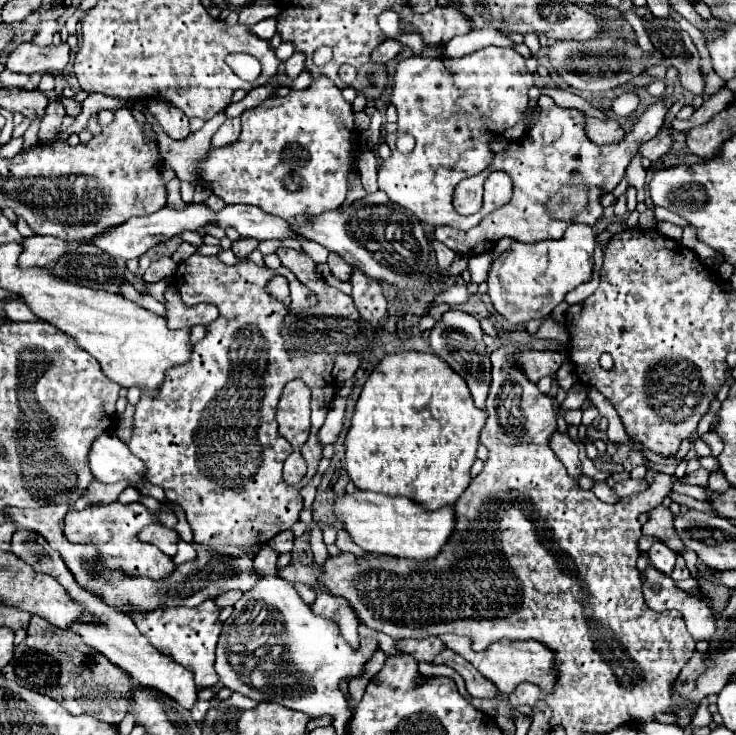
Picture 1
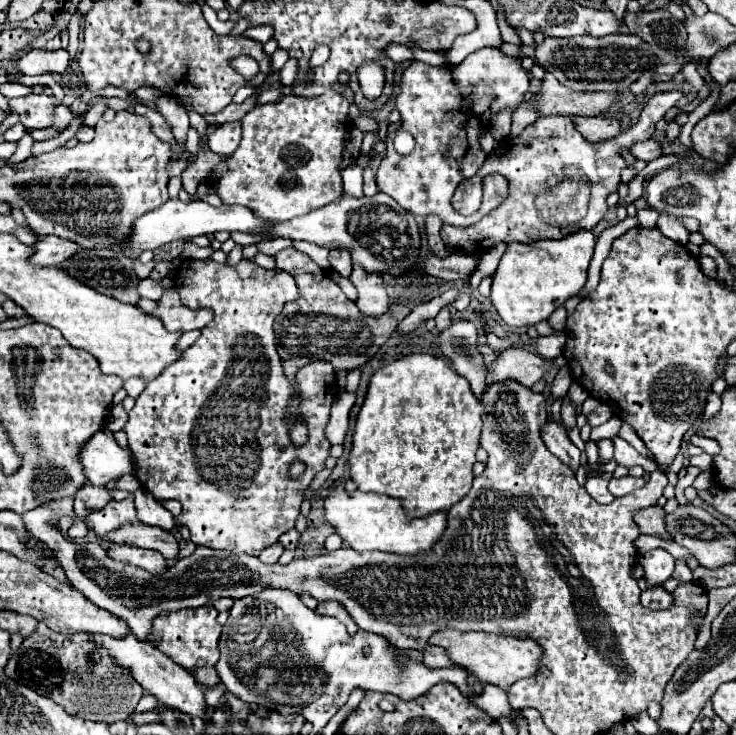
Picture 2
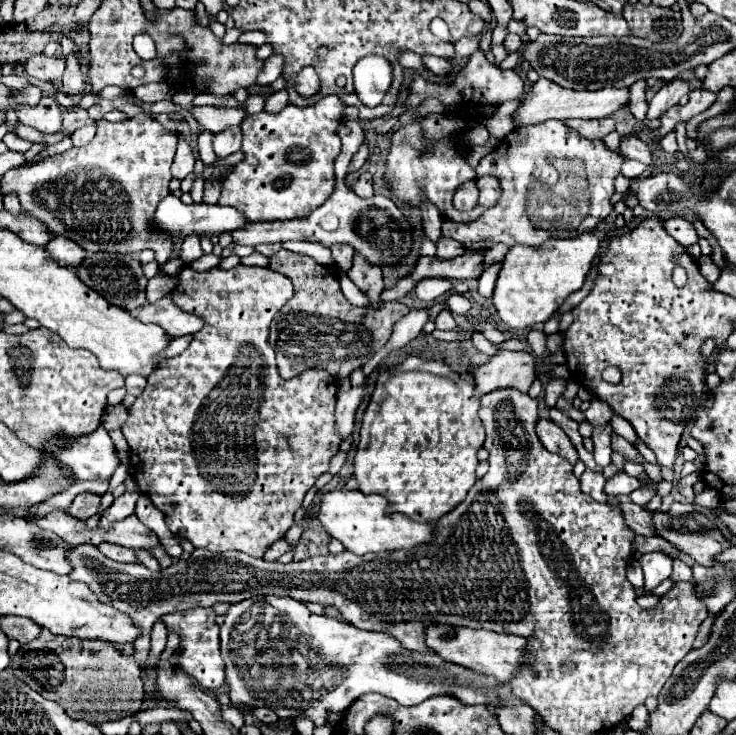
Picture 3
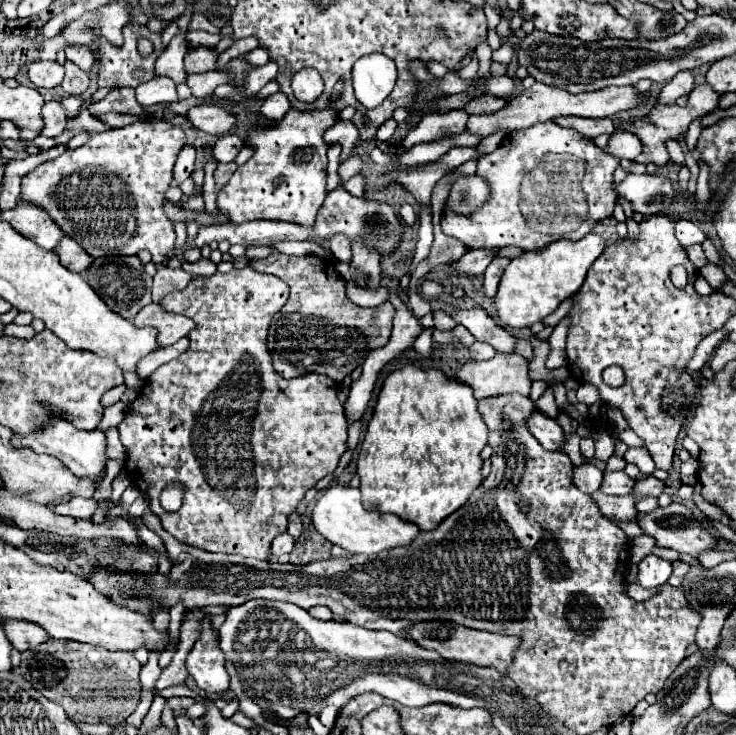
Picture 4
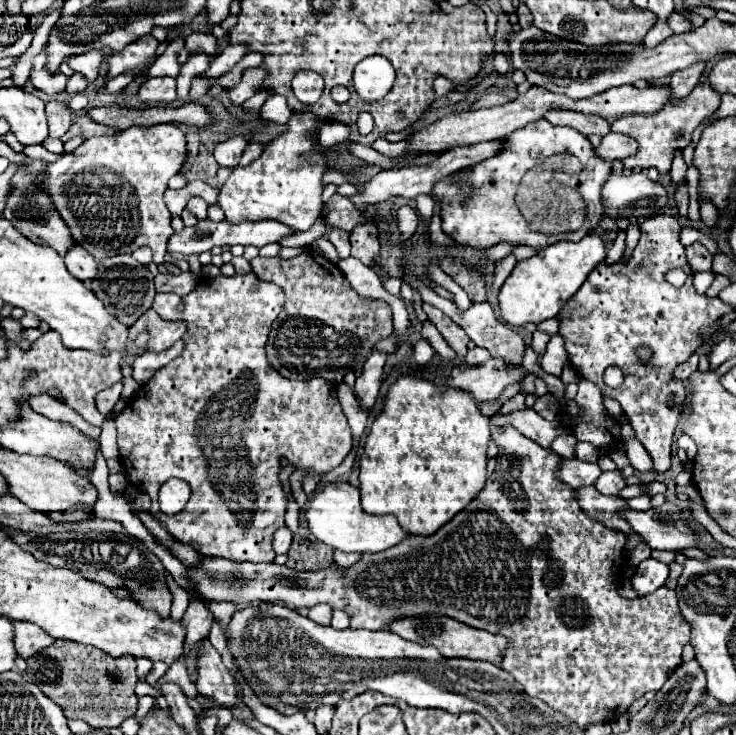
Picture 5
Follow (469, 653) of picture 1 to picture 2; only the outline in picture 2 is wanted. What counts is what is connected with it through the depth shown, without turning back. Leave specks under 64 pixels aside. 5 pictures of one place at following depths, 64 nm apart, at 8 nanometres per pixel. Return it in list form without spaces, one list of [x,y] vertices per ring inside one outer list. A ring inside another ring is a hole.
[[[450,628],[432,634],[430,644],[446,648],[450,658],[456,664],[474,672],[482,682],[494,684],[502,690],[508,690],[520,678],[536,676],[540,672],[540,660],[544,656],[540,644],[536,644],[530,638],[512,638],[512,636],[498,636],[498,634],[484,634],[484,632],[460,632]]]

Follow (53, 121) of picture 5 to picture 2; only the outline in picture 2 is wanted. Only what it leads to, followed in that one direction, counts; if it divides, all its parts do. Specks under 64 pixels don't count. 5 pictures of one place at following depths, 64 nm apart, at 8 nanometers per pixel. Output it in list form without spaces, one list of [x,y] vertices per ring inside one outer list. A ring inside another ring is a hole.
[[[28,94],[22,98],[8,98],[12,112],[20,114],[20,122],[28,128],[48,128],[52,126],[52,108],[54,102],[46,94]]]

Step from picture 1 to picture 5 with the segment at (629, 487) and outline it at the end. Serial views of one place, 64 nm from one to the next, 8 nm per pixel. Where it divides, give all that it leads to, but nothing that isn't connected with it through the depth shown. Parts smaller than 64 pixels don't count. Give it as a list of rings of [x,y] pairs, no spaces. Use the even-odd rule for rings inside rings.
[[[612,470],[612,472],[602,472],[602,476],[596,480],[596,490],[600,494],[608,494],[608,496],[616,496],[620,494],[622,488],[626,488],[626,478],[622,476],[620,470]]]

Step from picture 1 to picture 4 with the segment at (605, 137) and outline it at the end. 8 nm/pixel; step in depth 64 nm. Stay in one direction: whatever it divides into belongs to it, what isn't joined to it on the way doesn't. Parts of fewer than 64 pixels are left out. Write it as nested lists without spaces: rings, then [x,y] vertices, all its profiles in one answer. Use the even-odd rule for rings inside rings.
[[[570,116],[570,118],[556,118],[556,122],[558,122],[560,126],[578,130],[578,132],[584,134],[586,138],[596,138],[596,136],[600,136],[600,134],[612,134],[612,132],[614,132],[612,120],[584,120],[584,118]]]

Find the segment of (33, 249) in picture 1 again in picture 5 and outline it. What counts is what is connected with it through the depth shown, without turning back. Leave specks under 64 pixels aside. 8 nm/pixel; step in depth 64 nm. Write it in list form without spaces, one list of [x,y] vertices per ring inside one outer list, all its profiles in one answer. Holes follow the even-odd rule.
[[[74,244],[64,254],[64,264],[66,264],[68,272],[72,272],[72,276],[76,276],[80,280],[88,280],[88,278],[94,278],[96,276],[98,262],[80,244]]]

